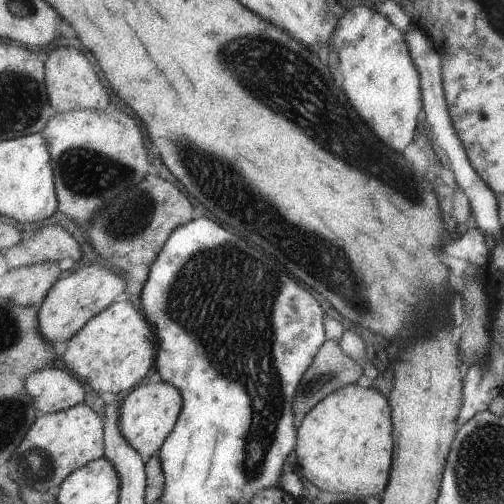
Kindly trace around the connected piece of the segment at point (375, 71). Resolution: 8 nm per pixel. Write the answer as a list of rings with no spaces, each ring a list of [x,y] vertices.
[[[357,5],[339,22],[331,45],[345,78],[343,88],[355,108],[389,146],[403,152],[416,138],[424,102],[422,76],[401,29],[387,16]]]

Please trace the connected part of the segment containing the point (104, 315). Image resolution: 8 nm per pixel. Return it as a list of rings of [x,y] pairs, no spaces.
[[[129,301],[113,303],[87,323],[70,341],[60,363],[99,395],[138,386],[156,364],[157,329]]]

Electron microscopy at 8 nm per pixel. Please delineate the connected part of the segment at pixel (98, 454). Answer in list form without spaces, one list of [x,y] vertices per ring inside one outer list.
[[[84,403],[56,413],[42,414],[27,432],[23,446],[19,446],[17,454],[11,458],[11,466],[19,458],[19,466],[13,466],[17,472],[21,472],[19,482],[33,482],[35,490],[39,492],[58,489],[70,474],[91,461],[105,457],[105,428],[104,418]]]

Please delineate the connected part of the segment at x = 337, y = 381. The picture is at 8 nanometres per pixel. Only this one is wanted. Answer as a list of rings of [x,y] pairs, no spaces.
[[[327,339],[326,343],[319,349],[318,355],[315,356],[313,364],[307,368],[307,372],[299,382],[298,391],[295,392],[295,402],[293,404],[295,424],[300,427],[307,414],[335,390],[349,384],[357,384],[361,380],[363,372],[365,370],[363,370],[361,363],[345,354],[339,341]]]

